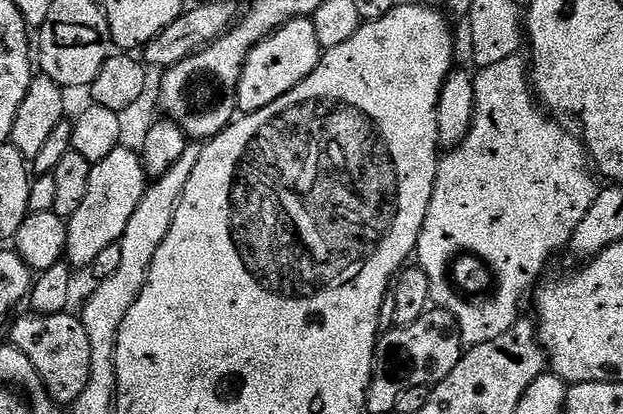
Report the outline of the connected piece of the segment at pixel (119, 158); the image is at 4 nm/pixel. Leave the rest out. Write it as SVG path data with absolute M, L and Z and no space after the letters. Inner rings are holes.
M117 148L105 159L94 162L89 175L89 191L81 202L81 207L67 221L66 260L76 270L86 270L97 259L105 247L116 244L125 235L125 227L133 216L133 211L145 195L149 178L143 170L138 152Z

